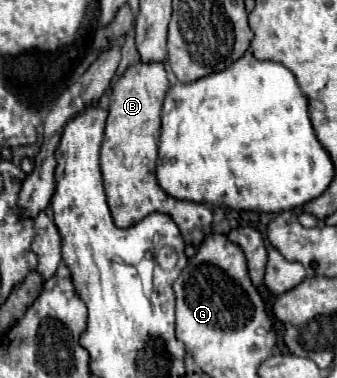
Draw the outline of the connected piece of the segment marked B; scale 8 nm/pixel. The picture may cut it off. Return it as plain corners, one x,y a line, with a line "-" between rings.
138,63
136,67
128,67
128,71
116,81
106,119
106,133
100,149
104,189
112,219
118,227
132,227
152,211
166,213
180,227
184,243
198,249
212,233
212,211
204,203
190,203
170,197
160,189
156,181
160,113
168,87
170,83
162,63

